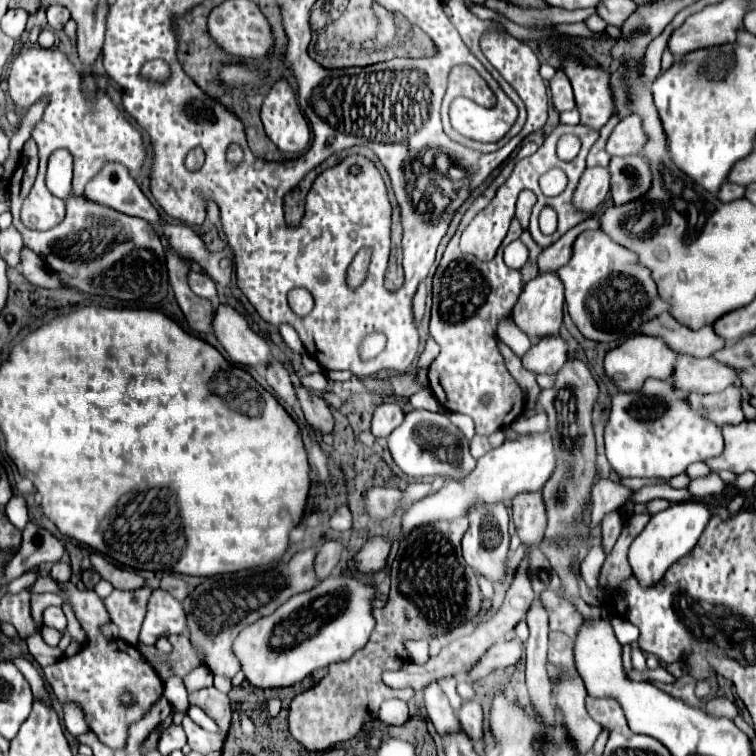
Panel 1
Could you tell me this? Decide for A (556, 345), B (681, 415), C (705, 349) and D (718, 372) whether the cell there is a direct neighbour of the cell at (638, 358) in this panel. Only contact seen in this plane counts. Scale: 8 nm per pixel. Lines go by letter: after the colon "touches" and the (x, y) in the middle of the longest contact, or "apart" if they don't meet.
A: apart
B: touches (644, 382)
C: touches (663, 340)
D: touches (674, 366)

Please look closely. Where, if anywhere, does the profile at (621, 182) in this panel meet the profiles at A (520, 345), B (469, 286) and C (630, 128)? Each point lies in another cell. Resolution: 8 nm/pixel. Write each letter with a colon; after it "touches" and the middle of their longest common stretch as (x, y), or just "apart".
A: apart
B: apart
C: touches (625, 155)

